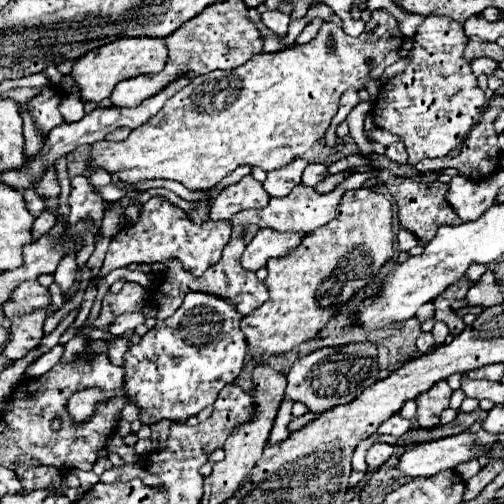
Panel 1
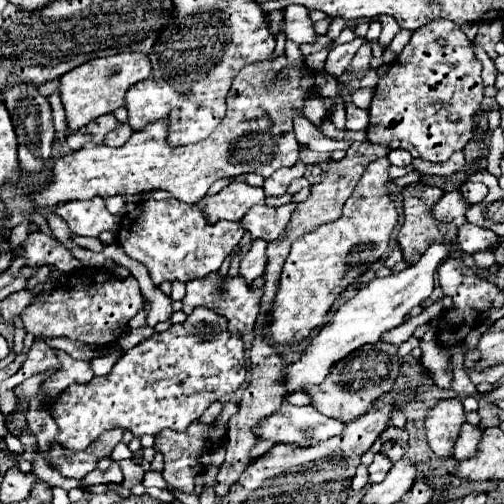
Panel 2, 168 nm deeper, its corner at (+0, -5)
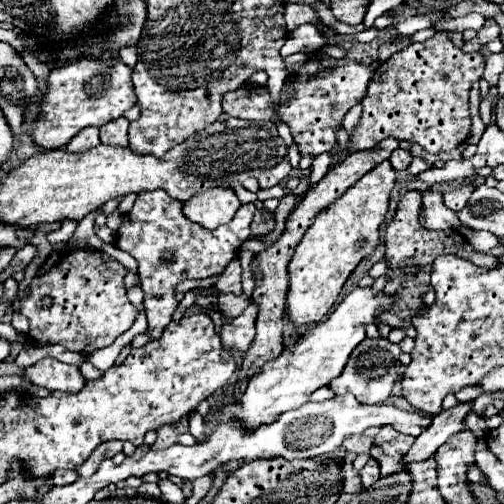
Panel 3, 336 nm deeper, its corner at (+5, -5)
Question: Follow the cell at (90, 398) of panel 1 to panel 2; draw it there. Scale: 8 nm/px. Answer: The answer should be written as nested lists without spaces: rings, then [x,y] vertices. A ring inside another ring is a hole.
[[[198,307],[192,315],[188,315],[184,323],[172,325],[166,333],[154,333],[150,339],[126,351],[126,355],[112,367],[106,377],[94,377],[88,383],[70,385],[54,405],[52,417],[58,425],[58,435],[52,443],[58,443],[68,451],[82,451],[104,431],[114,427],[128,429],[136,437],[142,437],[146,433],[156,435],[166,427],[174,431],[184,431],[206,411],[210,403],[218,401],[218,397],[240,389],[244,379],[246,363],[242,337],[234,337],[232,333],[228,333],[228,321],[224,317],[210,309]]]

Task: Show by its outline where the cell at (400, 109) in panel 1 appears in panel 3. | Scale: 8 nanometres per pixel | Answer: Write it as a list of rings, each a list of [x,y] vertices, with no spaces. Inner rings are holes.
[[[437,31],[425,43],[411,43],[407,49],[393,53],[373,73],[361,101],[361,123],[353,131],[347,149],[333,163],[339,163],[353,151],[369,149],[387,137],[417,143],[433,155],[455,149],[469,135],[469,89],[483,75],[483,67],[481,53],[463,53],[453,45],[446,31]]]

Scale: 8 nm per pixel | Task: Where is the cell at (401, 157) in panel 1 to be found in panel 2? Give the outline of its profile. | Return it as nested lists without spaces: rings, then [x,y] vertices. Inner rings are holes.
[[[394,149],[390,155],[388,155],[390,163],[396,165],[396,167],[404,167],[404,165],[410,165],[412,163],[412,155],[406,151],[406,149]]]

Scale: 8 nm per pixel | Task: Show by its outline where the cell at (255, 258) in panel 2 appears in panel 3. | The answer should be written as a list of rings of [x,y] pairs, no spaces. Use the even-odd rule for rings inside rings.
[[[235,257],[223,271],[223,275],[219,277],[219,281],[215,283],[215,289],[219,289],[219,293],[235,293],[241,295],[241,275],[243,275],[243,267],[239,257]]]

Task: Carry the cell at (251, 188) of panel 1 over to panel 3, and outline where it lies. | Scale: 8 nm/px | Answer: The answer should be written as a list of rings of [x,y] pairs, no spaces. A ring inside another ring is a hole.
[[[213,187],[185,201],[183,213],[205,229],[217,229],[219,225],[229,223],[239,207],[241,201],[231,187]]]

